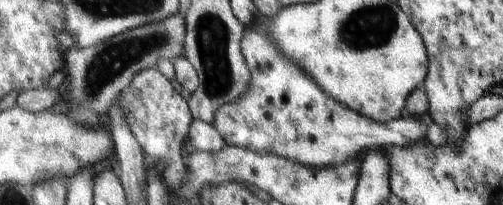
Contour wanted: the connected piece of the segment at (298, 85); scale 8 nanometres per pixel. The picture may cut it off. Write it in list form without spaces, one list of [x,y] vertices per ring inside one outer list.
[[[259,16],[257,24],[245,29],[241,39],[240,47],[252,76],[248,91],[242,97],[237,97],[237,100],[216,110],[213,126],[227,145],[260,153],[283,155],[303,166],[328,167],[341,164],[350,158],[357,159],[359,152],[366,154],[387,145],[405,146],[427,138],[426,130],[433,121],[429,114],[421,116],[419,120],[403,116],[386,123],[378,123],[327,96],[308,74],[277,50],[272,39],[268,38],[266,28],[269,21]]]

